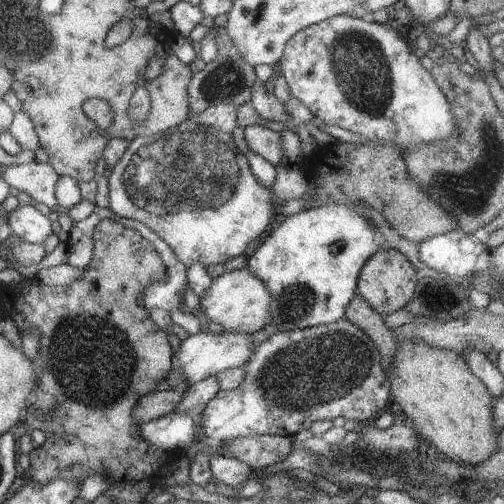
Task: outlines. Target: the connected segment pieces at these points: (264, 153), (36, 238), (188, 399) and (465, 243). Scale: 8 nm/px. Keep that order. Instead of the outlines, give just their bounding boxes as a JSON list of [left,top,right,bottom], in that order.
[[244,125,285,168],[7,205,53,245],[174,376,221,418],[418,227,487,282]]

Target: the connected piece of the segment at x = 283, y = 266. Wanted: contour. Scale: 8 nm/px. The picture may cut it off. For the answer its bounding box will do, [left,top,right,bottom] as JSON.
[246,204,382,333]

